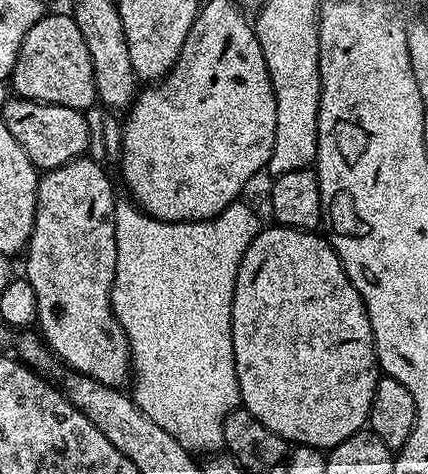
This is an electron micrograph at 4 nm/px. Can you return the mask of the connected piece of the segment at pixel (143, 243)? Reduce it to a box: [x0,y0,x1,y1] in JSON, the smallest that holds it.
[112,200,262,456]

